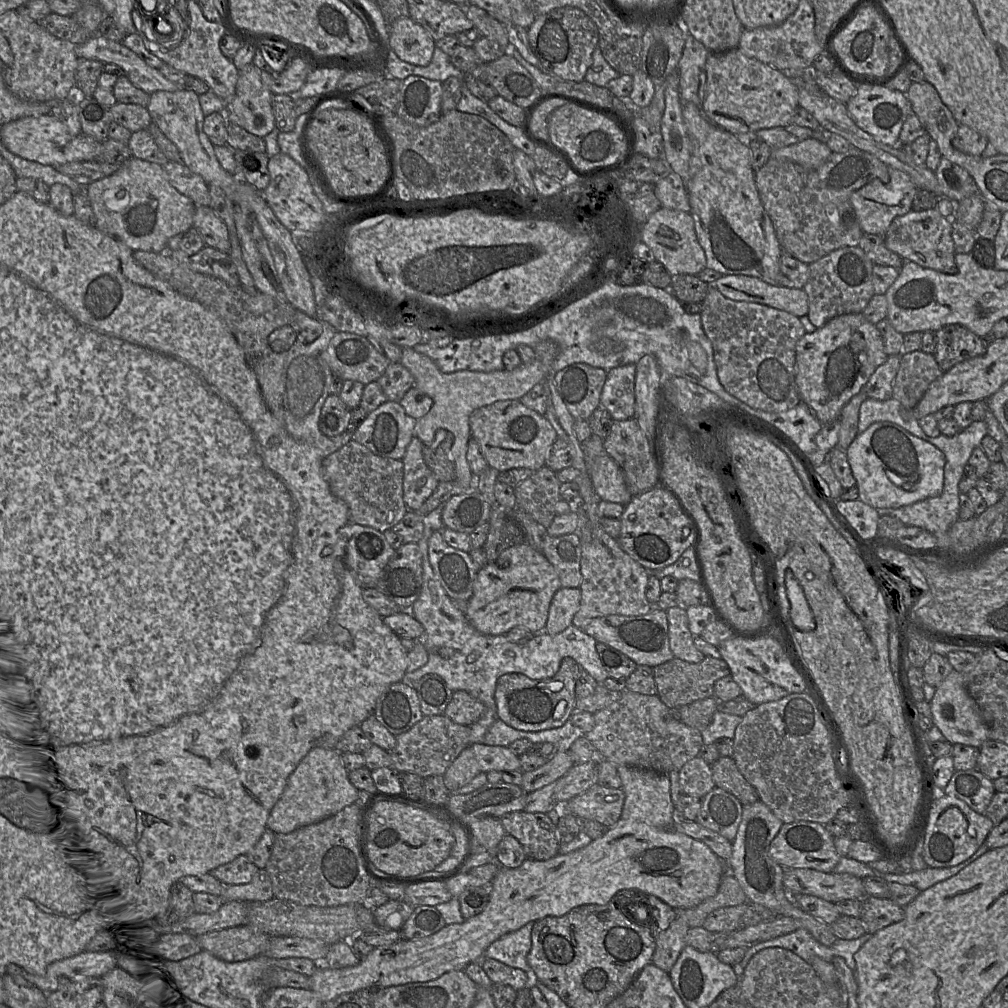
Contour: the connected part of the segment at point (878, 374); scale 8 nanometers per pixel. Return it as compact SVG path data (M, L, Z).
M890 355L871 375L864 387L868 398L888 400L893 398L893 382L900 366L901 355Z

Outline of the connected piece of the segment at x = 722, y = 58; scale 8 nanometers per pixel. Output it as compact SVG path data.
M738 47L723 53L709 53L706 60L706 89L702 111L717 126L737 136L752 137L761 129L793 124L798 107L799 89L782 71L746 56Z

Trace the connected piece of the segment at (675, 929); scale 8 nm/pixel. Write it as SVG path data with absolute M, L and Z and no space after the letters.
M676 918L668 929L656 937L656 948L652 963L669 973L685 947L685 937L690 927L681 919Z

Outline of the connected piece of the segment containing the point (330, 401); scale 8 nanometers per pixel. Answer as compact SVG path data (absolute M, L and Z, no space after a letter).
M329 395L321 409L319 429L327 437L337 436L344 431L350 420L351 410L341 400L339 395Z

